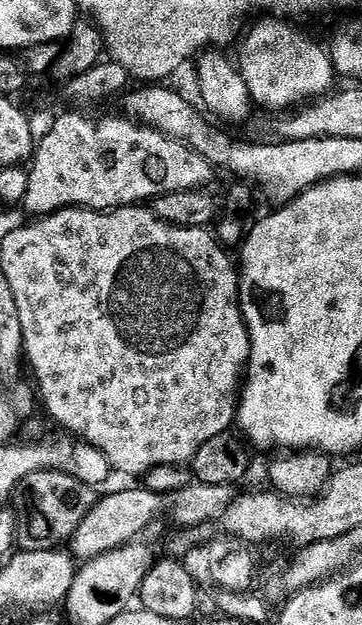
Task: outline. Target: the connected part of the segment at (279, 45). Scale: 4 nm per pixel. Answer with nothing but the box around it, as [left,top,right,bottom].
[237,17,337,115]

